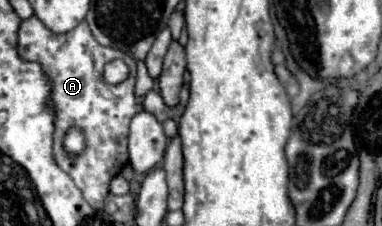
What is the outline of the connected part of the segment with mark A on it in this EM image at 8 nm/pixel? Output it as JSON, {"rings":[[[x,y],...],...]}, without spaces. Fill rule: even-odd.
{"rings":[[[32,16],[30,20],[22,20],[18,32],[18,52],[26,60],[40,62],[44,72],[52,80],[52,98],[56,108],[54,158],[58,166],[72,176],[74,184],[82,190],[90,206],[94,206],[96,210],[102,208],[112,176],[116,176],[128,162],[128,124],[136,114],[144,110],[144,96],[134,94],[136,60],[130,54],[98,44],[90,34],[86,22],[80,22],[74,30],[66,34],[54,34],[36,16]],[[114,58],[122,58],[130,66],[130,76],[124,82],[110,86],[102,80],[102,70],[104,64]],[[70,128],[80,128],[86,140],[86,148],[76,156],[66,154],[62,146],[64,136]]]}

